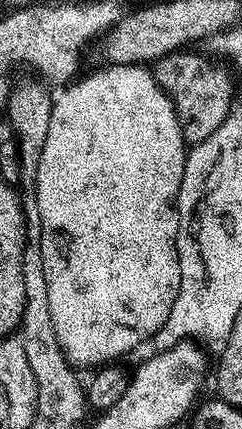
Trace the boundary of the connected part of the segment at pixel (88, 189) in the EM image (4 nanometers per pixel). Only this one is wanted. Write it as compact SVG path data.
M114 63L105 65L102 71L97 71L86 79L80 79L58 90L61 92L52 100L51 121L48 126L47 141L45 141L42 157L39 160L35 186L41 222L43 268L48 268L47 301L51 305L49 323L55 325L55 337L70 364L77 369L80 367L91 369L96 365L106 364L108 361L117 361L120 355L135 350L140 343L145 343L148 339L150 342L156 336L157 330L167 321L171 313L171 305L175 305L175 297L179 293L181 284L179 253L177 252L177 234L179 233L177 194L179 185L183 181L187 144L183 137L177 110L173 108L173 102L169 99L169 92L160 86L156 74L148 66L135 63Z

